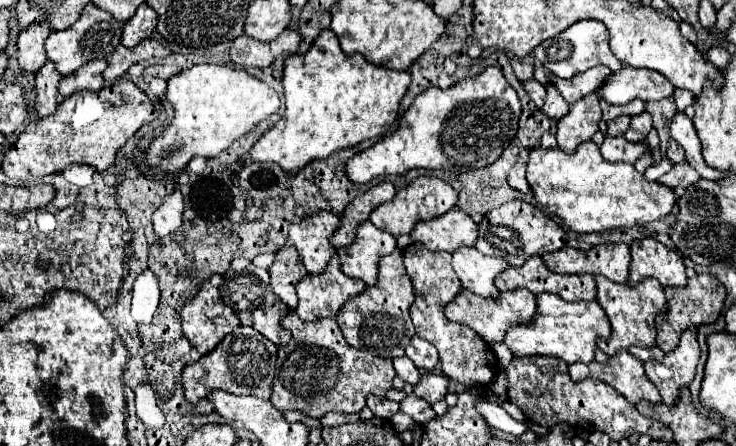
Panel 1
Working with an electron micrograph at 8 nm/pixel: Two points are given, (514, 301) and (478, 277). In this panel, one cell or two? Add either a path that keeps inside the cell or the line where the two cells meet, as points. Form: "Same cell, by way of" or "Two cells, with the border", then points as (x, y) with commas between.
Two cells, with the border (465, 289), (467, 291), (472, 292), (472, 294), (481, 296), (483, 299), (490, 299), (495, 302), (501, 299), (501, 293)

